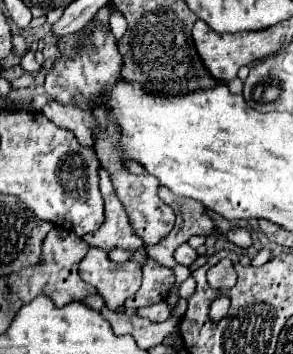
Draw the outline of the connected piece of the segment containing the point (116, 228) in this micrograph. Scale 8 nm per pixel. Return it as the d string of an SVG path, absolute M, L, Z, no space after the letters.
M100 169L100 191L102 191L102 197L106 199L106 219L96 233L88 233L88 235L84 235L84 239L92 247L100 247L104 251L112 251L112 249L134 251L134 249L142 247L140 237L134 235L134 231L128 223L128 215L126 215L122 203L118 201L112 181L104 169Z

